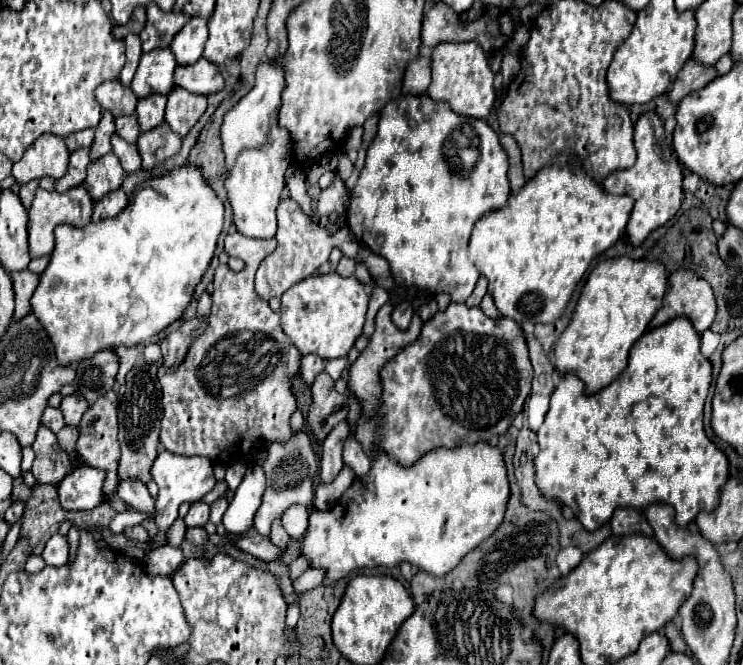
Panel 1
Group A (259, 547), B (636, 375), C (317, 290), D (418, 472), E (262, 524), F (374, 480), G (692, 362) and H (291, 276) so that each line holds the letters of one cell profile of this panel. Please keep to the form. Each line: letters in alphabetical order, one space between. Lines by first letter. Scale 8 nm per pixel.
A
B G
C
D F
E
H

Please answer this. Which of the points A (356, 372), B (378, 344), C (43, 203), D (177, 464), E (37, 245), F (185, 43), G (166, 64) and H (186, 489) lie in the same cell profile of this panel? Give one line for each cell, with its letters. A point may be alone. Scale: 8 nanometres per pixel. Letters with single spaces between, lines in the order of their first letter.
A B
C E
D H
F
G

